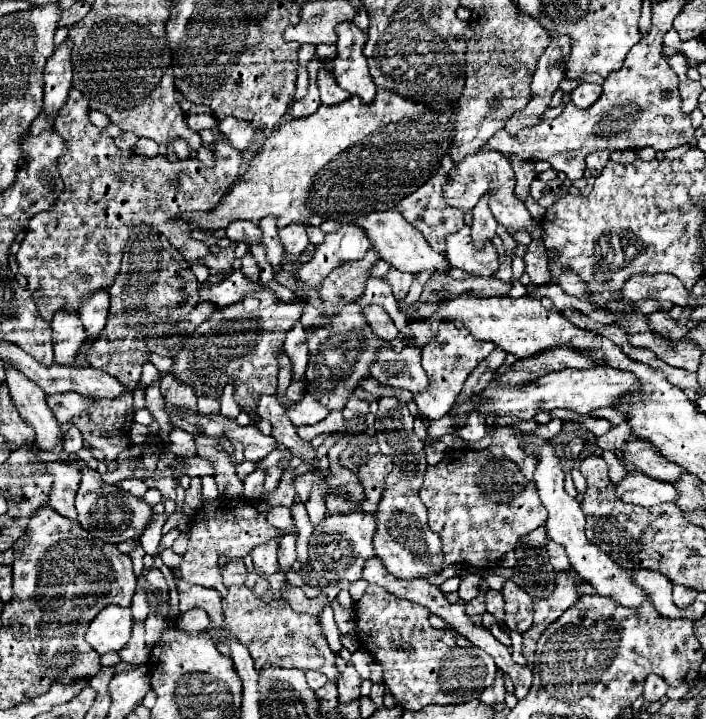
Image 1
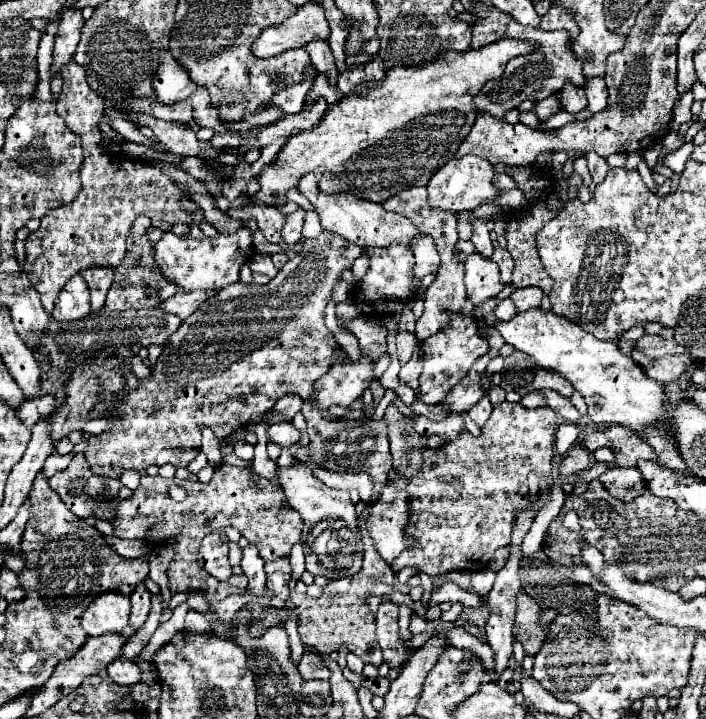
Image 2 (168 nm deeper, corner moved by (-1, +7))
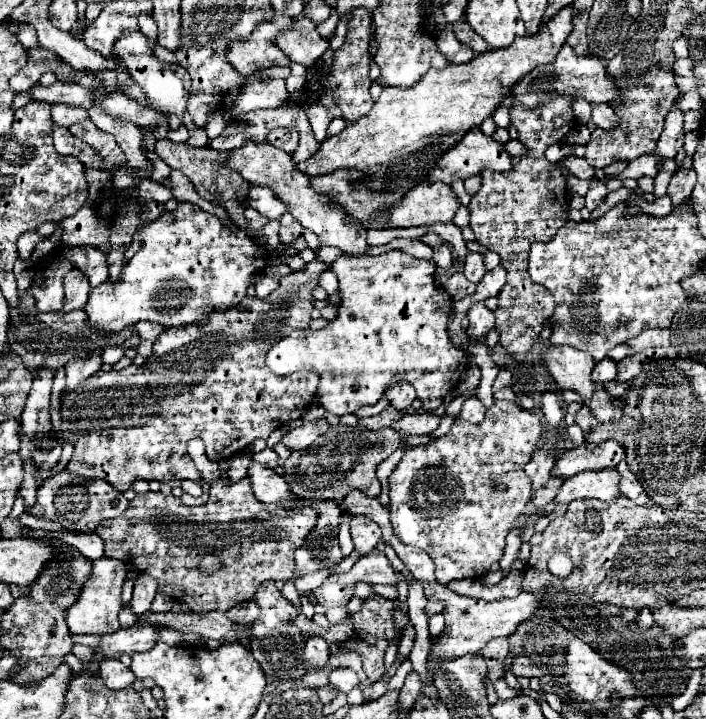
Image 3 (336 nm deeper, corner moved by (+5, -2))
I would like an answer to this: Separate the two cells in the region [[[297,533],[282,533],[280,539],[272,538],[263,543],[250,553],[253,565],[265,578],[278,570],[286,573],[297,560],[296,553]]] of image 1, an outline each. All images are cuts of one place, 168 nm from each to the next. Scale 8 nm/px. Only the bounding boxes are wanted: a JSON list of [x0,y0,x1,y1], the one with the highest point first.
[[278,533,297,573],[250,538,280,578]]

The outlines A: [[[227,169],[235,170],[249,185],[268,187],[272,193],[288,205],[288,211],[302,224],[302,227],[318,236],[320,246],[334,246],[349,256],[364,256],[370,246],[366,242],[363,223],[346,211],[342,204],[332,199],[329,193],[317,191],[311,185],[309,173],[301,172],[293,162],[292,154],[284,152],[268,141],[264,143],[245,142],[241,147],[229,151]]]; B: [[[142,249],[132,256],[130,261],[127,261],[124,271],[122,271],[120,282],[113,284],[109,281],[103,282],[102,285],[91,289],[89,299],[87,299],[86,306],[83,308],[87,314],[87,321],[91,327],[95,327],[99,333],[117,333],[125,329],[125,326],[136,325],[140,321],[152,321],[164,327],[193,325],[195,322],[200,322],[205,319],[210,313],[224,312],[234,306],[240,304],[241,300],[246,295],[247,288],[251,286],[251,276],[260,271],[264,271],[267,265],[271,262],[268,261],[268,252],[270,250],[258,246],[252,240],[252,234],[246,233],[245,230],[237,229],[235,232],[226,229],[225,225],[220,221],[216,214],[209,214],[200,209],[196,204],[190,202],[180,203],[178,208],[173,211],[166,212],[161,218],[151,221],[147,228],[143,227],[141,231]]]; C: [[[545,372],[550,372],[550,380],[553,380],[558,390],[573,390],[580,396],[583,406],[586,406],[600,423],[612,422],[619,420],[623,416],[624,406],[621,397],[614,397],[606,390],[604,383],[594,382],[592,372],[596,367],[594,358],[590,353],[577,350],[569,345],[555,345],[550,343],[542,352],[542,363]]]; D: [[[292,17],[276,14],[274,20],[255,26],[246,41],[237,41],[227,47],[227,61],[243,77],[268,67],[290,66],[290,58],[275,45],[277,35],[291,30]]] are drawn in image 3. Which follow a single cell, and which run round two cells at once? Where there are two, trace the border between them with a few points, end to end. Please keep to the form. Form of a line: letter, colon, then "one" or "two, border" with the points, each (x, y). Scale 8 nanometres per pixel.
A: one
B: one
C: one
D: one

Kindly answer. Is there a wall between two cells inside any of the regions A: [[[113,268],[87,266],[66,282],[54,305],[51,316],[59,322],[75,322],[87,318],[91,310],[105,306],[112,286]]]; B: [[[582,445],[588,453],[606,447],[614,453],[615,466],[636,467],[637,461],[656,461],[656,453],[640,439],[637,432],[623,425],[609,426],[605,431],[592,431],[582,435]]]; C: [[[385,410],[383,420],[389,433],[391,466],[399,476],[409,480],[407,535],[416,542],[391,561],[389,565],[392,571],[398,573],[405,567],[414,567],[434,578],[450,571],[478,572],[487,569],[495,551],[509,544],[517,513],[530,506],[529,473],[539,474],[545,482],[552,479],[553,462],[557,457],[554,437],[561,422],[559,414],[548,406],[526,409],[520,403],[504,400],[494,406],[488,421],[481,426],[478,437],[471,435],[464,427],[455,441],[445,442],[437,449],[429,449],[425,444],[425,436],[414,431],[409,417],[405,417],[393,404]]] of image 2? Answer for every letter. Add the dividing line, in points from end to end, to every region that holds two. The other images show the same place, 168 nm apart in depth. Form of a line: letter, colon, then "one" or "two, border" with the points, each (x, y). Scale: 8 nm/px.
A: two, border (78, 274), (85, 280), (88, 287), (91, 309)
B: one
C: two, border (425, 444), (420, 453), (419, 469), (409, 480)

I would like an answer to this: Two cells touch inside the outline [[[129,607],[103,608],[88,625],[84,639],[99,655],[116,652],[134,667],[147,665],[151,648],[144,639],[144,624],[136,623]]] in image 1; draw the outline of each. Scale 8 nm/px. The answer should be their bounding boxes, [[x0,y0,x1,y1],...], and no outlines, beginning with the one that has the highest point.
[[84,605,134,655],[118,624,151,667]]

